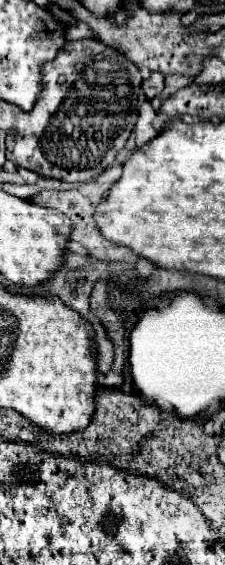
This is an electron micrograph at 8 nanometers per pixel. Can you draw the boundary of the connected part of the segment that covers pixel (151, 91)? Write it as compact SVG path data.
M152 73L148 79L142 81L142 91L148 99L154 99L156 95L160 95L164 89L164 75L162 73Z

